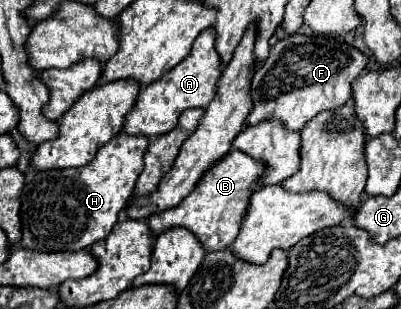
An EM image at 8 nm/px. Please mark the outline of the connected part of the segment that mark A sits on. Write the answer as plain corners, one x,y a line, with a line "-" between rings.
209,27
203,33
199,33
199,37
193,43
191,53
181,63
177,63
159,81
143,87
133,109
127,113
123,133
159,137
175,129
177,119
185,109
205,109
215,95
215,83
223,71
213,43
215,43
215,33

